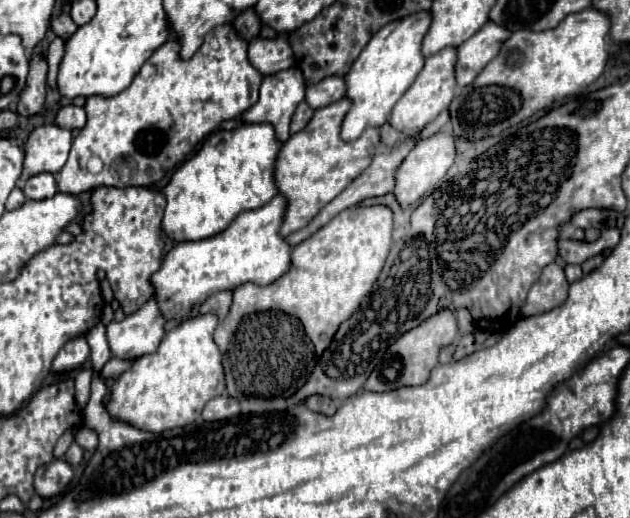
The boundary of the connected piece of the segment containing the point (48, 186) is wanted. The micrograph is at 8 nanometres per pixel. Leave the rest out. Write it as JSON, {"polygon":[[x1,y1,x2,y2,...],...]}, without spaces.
{"polygon":[[37,174,25,180,23,184,23,194,29,200,45,200,57,194,57,184,53,174]]}

